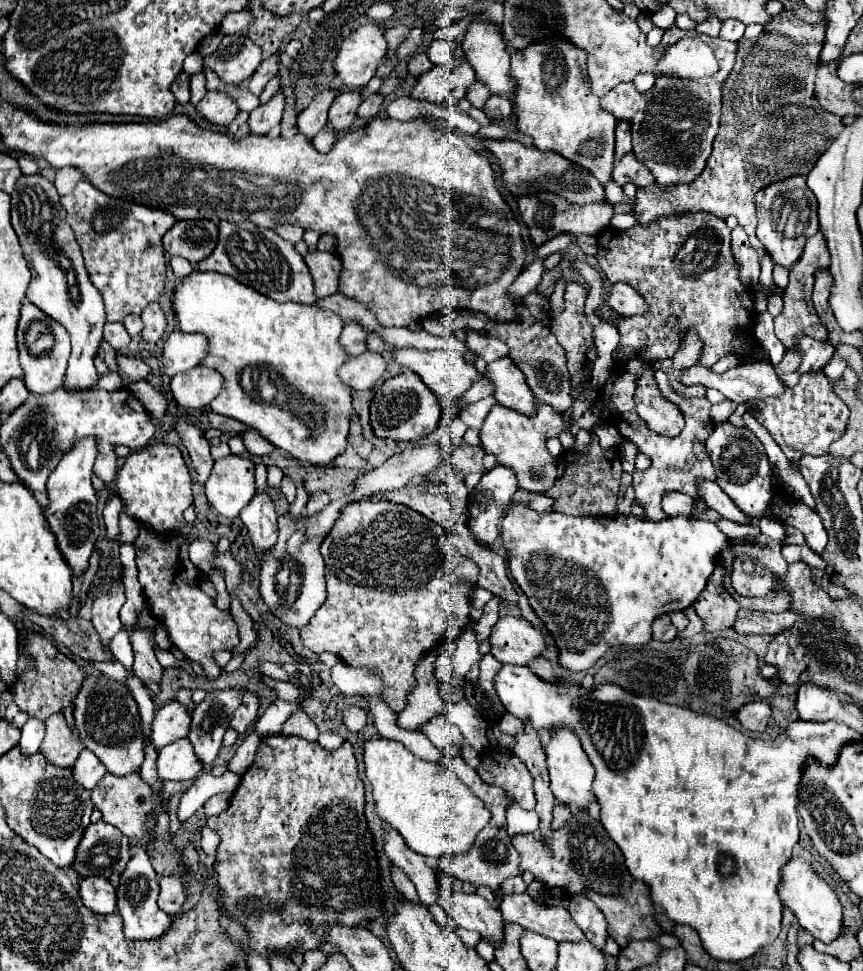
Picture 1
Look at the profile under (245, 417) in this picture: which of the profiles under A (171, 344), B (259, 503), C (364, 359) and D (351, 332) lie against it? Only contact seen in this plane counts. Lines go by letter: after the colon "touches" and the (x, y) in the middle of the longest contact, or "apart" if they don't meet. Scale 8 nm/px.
A: touches (201, 335)
B: apart
C: touches (340, 379)
D: touches (341, 345)

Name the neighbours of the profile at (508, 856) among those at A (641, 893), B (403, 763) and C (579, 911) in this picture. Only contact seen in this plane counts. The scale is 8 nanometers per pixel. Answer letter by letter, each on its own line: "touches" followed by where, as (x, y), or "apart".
A: touches (517, 853)
B: touches (477, 797)
C: apart

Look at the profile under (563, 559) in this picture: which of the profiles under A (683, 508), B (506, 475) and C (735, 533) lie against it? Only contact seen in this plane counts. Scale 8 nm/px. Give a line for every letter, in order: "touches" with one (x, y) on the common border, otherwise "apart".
A: touches (679, 515)
B: touches (501, 520)
C: touches (721, 531)

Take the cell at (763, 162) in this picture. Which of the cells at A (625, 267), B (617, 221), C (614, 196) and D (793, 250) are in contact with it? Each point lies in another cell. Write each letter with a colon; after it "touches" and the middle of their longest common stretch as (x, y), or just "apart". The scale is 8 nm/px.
A: touches (694, 212)
B: touches (633, 216)
C: touches (627, 201)
D: touches (755, 206)

